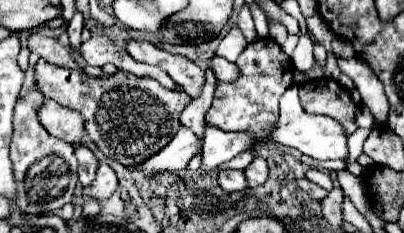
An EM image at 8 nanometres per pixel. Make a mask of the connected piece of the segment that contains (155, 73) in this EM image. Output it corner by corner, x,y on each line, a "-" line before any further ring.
93,36
91,40
83,42
83,60
89,66
97,66
103,68
107,62
115,64
119,70
131,72
135,76
147,76
147,78
155,78
161,86
175,90
175,82
169,78
169,74
165,74
161,68
153,68
149,64
141,64
135,62
123,48
119,48
111,38
103,36

